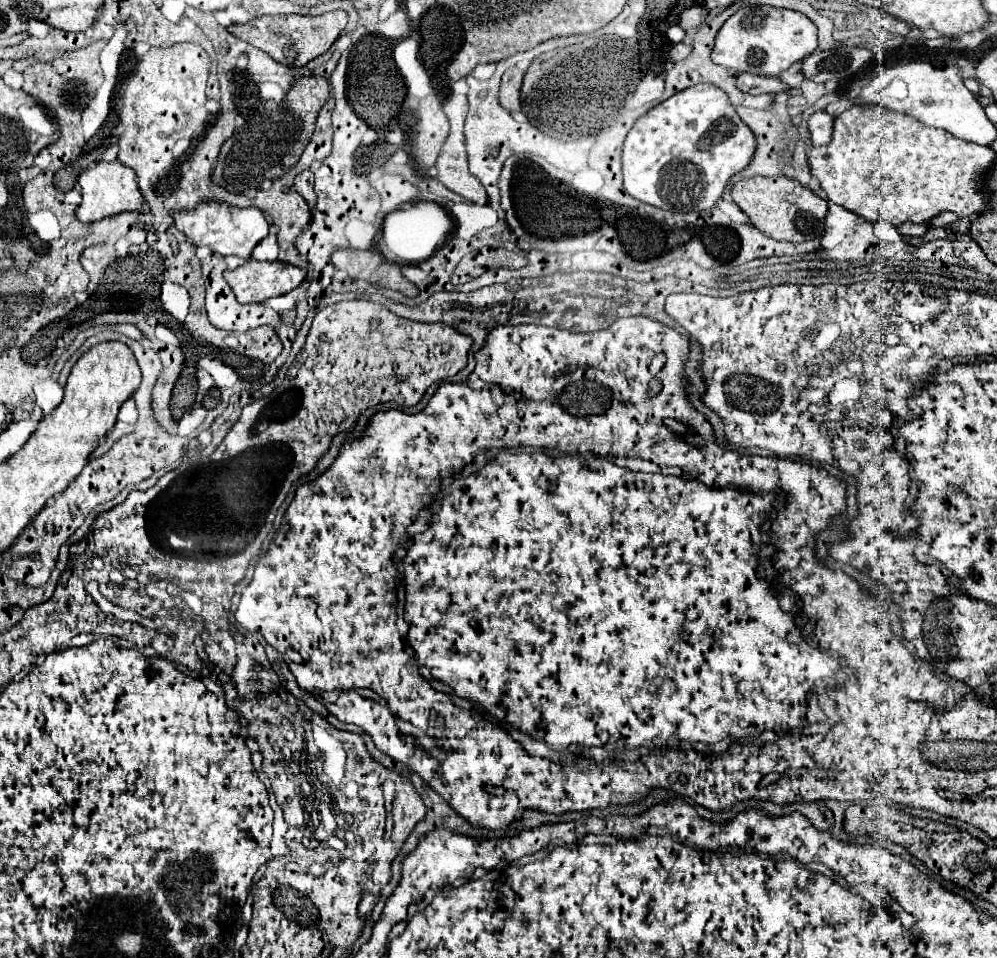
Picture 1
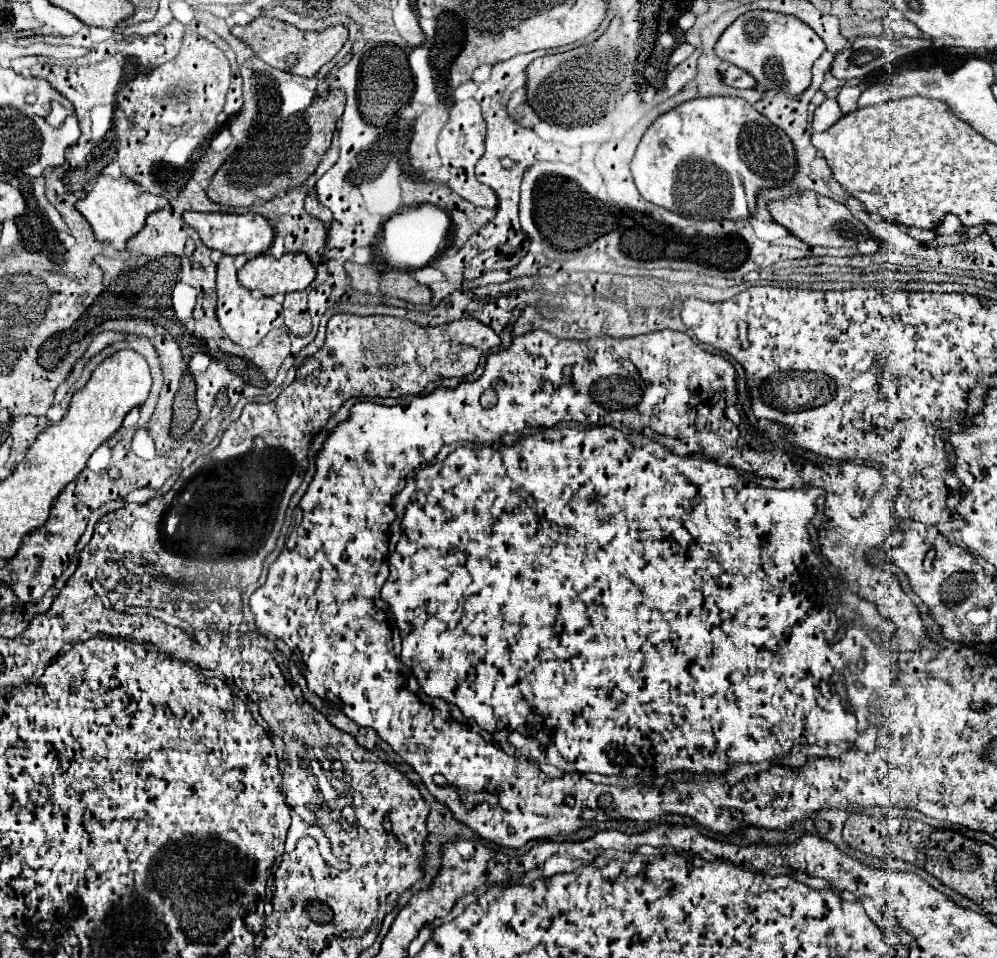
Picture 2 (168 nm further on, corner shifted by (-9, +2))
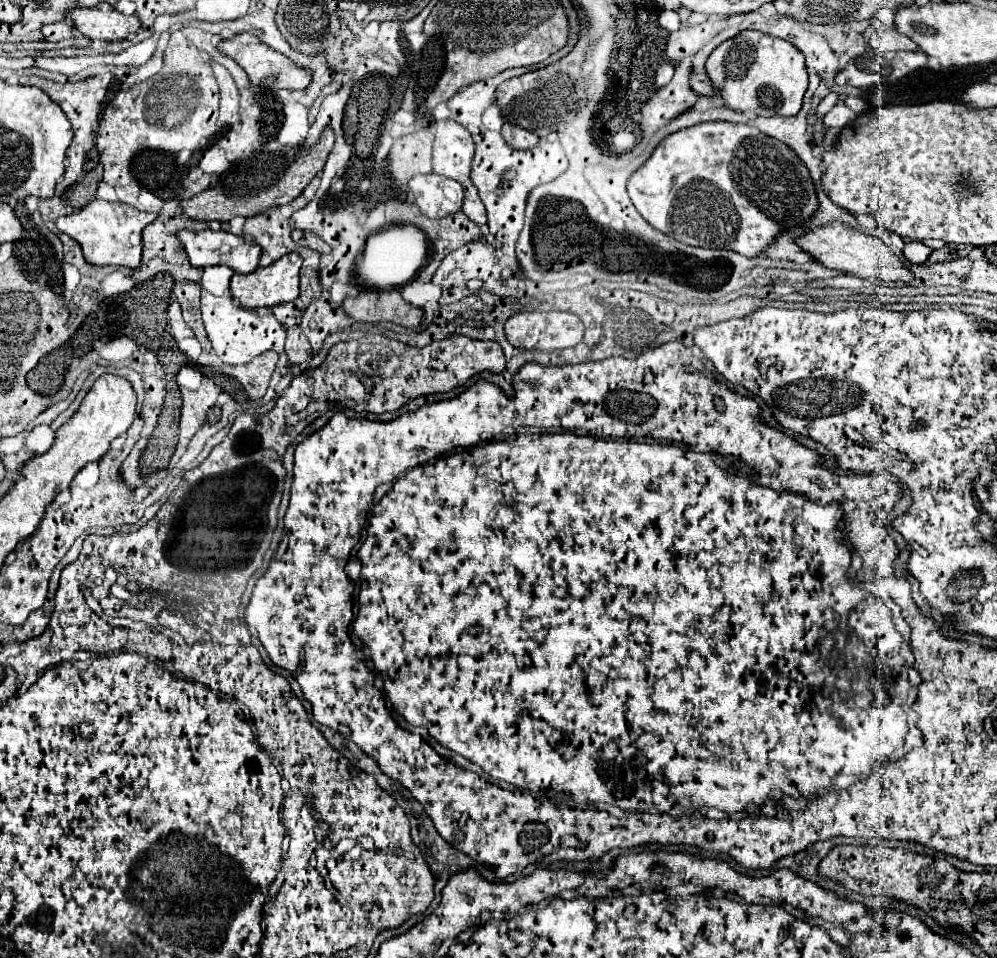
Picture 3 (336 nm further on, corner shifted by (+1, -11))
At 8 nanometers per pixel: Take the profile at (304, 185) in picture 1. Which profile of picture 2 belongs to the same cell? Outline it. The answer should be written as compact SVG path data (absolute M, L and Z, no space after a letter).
M308 188L308 192L306 192L306 200L304 200L304 202L306 202L304 208L306 208L308 214L312 214L314 218L322 218L322 222L324 222L326 226L330 226L332 214L330 214L330 210L316 198L316 190L314 190L314 188Z

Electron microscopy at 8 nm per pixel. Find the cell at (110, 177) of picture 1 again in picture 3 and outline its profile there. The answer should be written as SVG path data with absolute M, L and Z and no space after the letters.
M94 199L84 209L68 217L60 217L56 221L56 227L80 243L84 259L90 265L124 265L130 269L138 269L142 257L142 229L154 219L156 213L144 213L124 203Z

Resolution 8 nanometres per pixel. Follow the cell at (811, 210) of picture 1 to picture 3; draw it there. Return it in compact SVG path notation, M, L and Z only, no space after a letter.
M832 223L824 229L814 229L804 237L800 237L798 245L822 265L834 271L856 275L860 279L882 279L882 281L902 281L902 283L910 283L914 279L914 273L906 267L906 263L900 257L896 257L878 237L860 233L850 225Z

